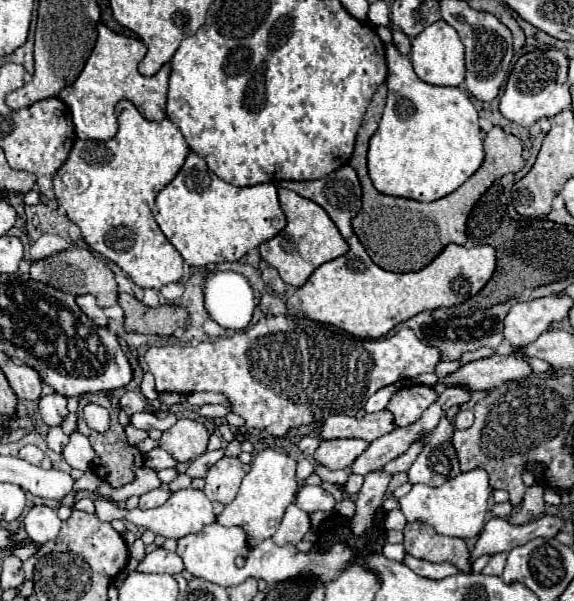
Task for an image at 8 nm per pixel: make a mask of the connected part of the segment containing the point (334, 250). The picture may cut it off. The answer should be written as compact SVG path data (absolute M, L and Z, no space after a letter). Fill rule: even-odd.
M280 187L278 189L278 199L282 205L282 211L286 213L288 225L284 227L282 233L272 237L270 241L264 241L260 245L260 255L262 259L274 267L280 277L292 285L292 287L302 287L306 279L318 269L322 263L332 261L348 251L348 243L342 239L338 227L332 223L328 213L314 201L300 197L298 193Z

